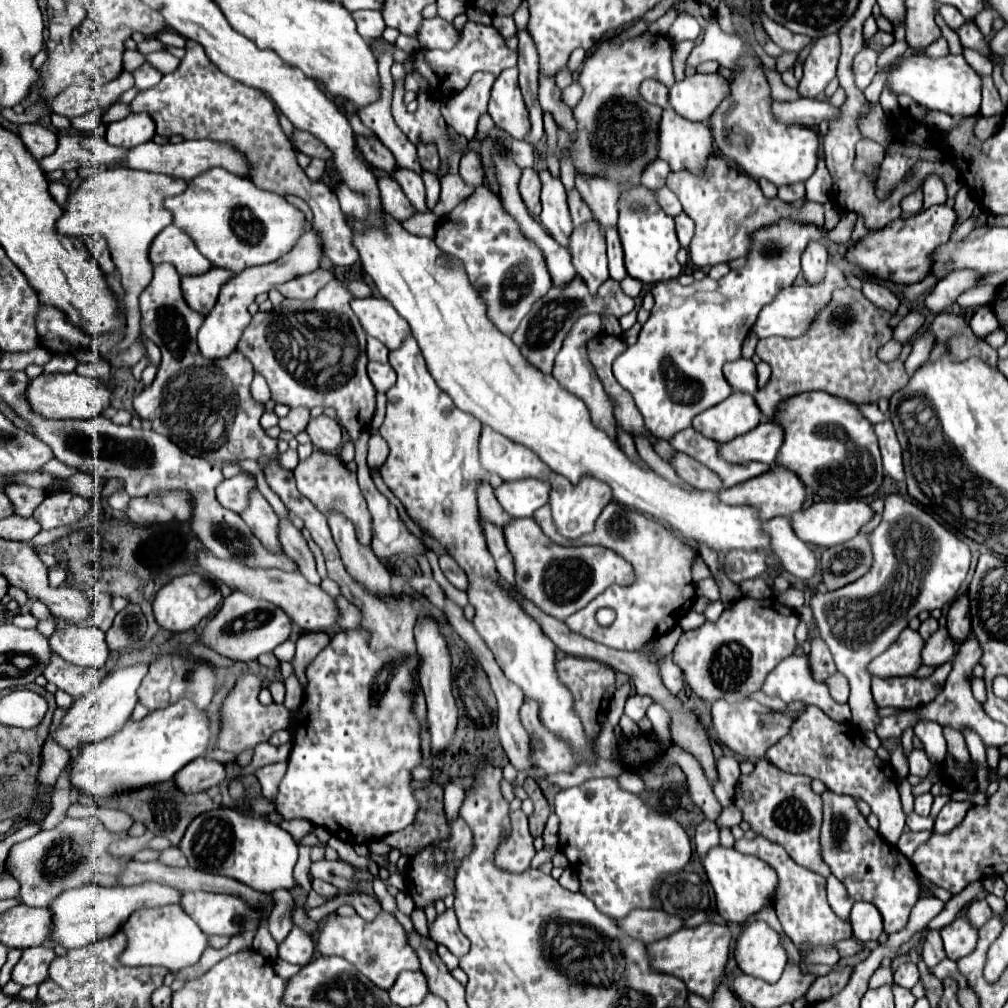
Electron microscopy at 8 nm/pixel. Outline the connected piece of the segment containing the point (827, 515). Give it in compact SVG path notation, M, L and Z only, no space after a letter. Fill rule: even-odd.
M824 500L816 502L806 510L798 510L788 516L794 534L804 540L806 544L812 546L822 546L830 548L836 544L844 544L846 540L852 540L852 536L858 534L858 530L872 518L872 508L866 502L860 500L846 500L846 502L834 502L834 500Z

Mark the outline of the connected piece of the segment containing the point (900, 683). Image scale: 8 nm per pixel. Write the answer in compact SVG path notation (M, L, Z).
M952 660L938 666L928 678L872 678L872 696L880 708L918 708L928 704L944 686L944 680L952 668Z

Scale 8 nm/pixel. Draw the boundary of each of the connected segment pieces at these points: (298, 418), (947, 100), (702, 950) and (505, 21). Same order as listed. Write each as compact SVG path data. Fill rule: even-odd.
M294 408L294 410L290 410L290 414L286 418L282 418L278 422L278 426L280 426L280 430L290 432L292 436L298 436L302 430L306 430L308 422L310 422L310 410L308 408Z
M898 56L890 66L880 68L878 72L886 74L884 88L888 88L892 94L900 96L906 94L912 100L916 100L920 106L930 108L930 110L940 110L946 112L954 118L968 118L976 116L980 112L980 76L976 70L968 66L964 56L942 56L942 58L932 58L932 56Z
M704 922L696 928L682 928L674 932L672 936L648 944L648 952L652 956L652 968L658 972L666 972L672 976L678 976L690 992L704 996L706 1000L712 1000L716 982L726 970L726 964L730 960L730 952L734 946L734 934L728 926Z
M496 16L496 18L492 18L492 26L496 26L496 30L504 38L512 38L516 34L516 26L514 26L514 20L510 16Z

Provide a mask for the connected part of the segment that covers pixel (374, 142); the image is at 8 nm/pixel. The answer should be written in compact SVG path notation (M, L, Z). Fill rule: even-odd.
M356 136L356 146L358 150L362 152L364 160L374 166L374 168L380 168L388 174L394 174L398 164L392 156L392 152L378 140L378 138L362 138L362 136Z

